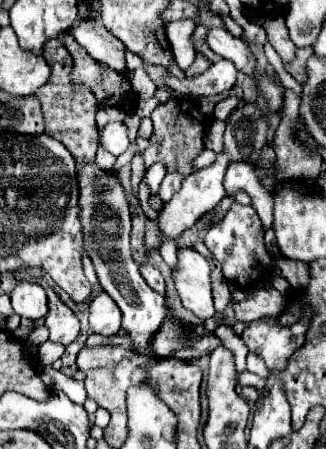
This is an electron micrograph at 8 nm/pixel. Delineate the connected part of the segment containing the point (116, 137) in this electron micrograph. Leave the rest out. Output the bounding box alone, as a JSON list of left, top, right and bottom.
[101,121,129,155]

